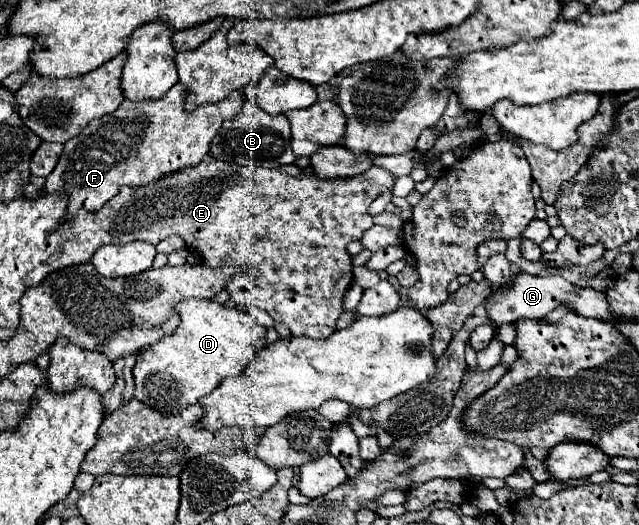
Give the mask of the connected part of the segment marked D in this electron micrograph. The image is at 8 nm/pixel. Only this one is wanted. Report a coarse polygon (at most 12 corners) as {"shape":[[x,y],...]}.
{"shape":[[183,299],[133,367],[135,399],[177,413],[237,377],[267,329]]}

